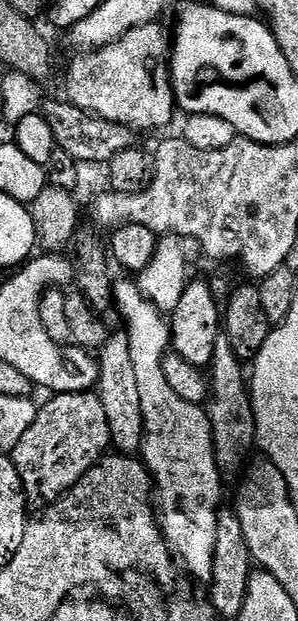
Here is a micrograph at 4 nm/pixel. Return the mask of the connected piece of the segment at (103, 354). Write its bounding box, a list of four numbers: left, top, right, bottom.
[98,329,144,451]

